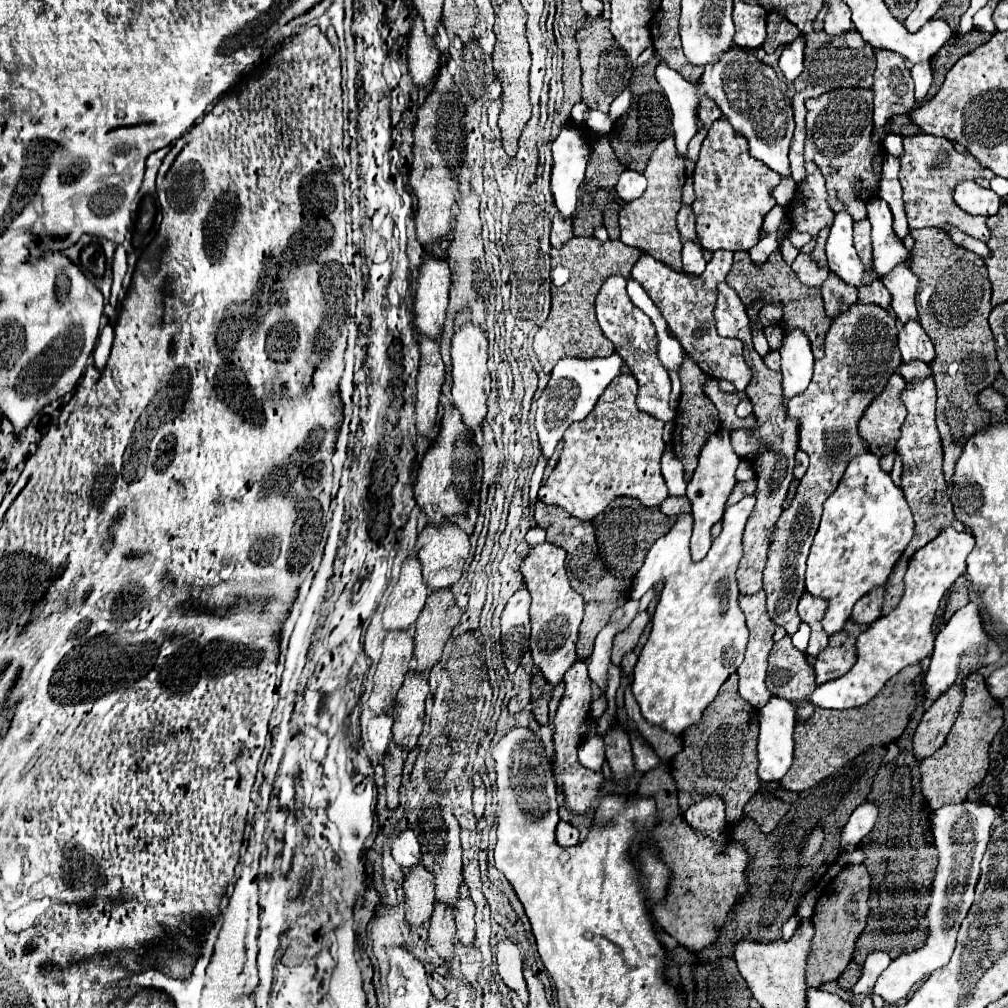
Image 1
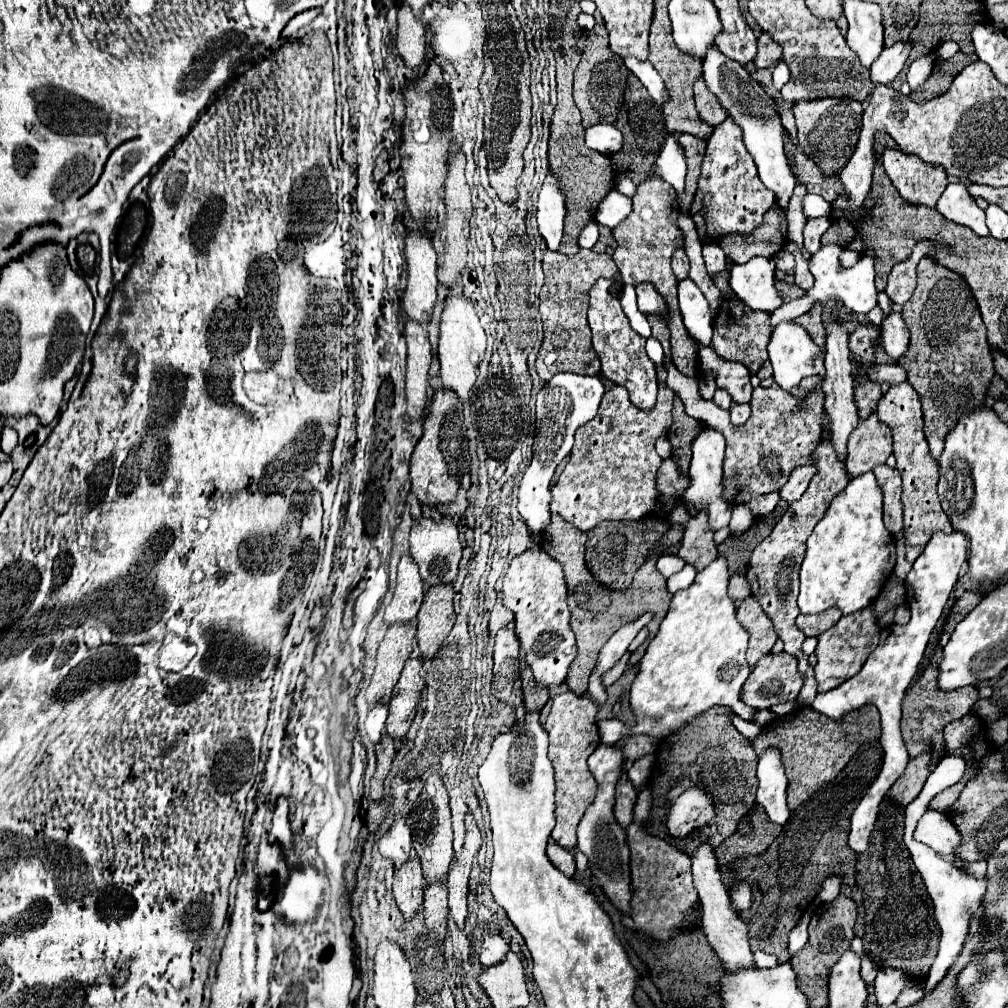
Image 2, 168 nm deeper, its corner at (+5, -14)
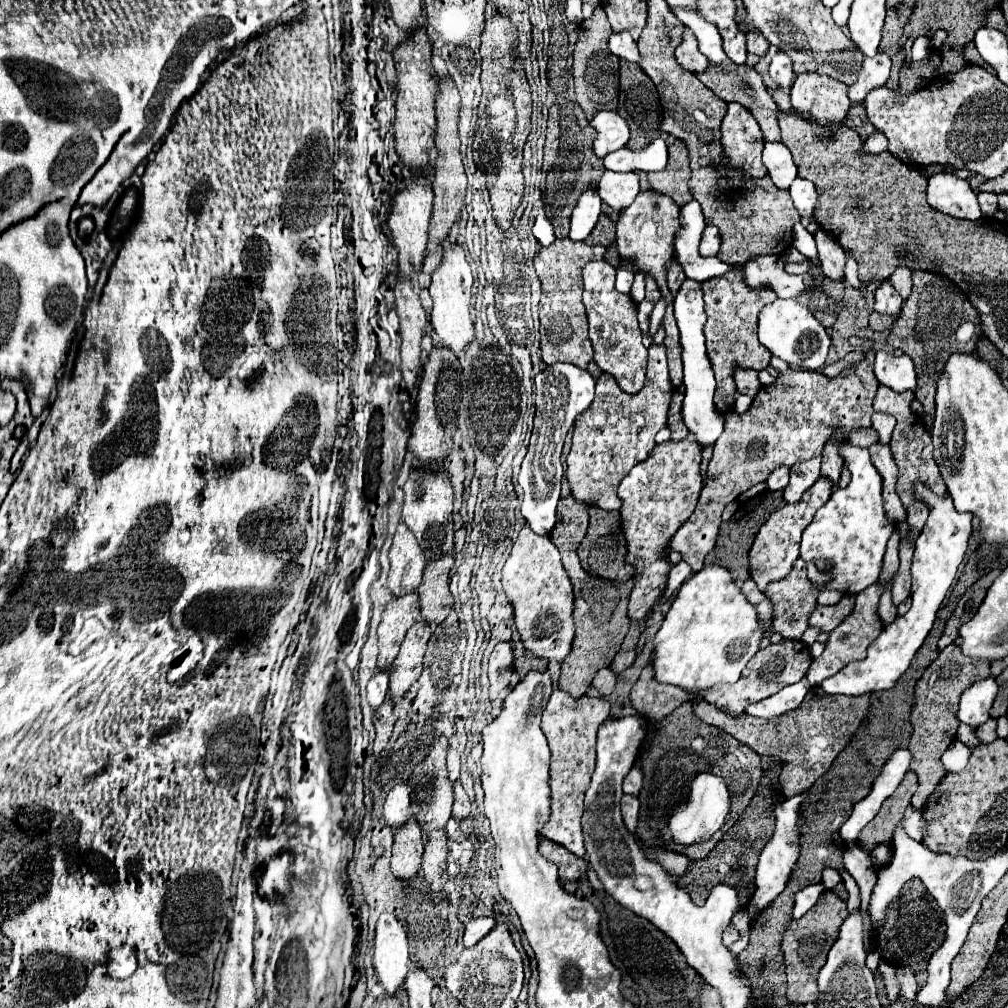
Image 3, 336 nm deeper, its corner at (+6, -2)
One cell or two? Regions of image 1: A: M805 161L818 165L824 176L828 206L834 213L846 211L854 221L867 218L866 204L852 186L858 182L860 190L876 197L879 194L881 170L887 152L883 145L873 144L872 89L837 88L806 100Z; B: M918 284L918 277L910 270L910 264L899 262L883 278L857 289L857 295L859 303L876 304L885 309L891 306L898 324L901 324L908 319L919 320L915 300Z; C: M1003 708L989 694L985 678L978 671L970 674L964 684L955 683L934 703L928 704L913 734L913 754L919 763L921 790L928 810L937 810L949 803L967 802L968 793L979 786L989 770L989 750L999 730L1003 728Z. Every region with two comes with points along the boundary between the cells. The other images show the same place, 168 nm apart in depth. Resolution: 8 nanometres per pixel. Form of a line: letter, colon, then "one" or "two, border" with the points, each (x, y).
A: one
B: two, border (881, 279), (891, 298), (891, 305)
C: two, border (963, 684), (964, 692), (961, 703), (943, 743), (933, 753), (918, 762)

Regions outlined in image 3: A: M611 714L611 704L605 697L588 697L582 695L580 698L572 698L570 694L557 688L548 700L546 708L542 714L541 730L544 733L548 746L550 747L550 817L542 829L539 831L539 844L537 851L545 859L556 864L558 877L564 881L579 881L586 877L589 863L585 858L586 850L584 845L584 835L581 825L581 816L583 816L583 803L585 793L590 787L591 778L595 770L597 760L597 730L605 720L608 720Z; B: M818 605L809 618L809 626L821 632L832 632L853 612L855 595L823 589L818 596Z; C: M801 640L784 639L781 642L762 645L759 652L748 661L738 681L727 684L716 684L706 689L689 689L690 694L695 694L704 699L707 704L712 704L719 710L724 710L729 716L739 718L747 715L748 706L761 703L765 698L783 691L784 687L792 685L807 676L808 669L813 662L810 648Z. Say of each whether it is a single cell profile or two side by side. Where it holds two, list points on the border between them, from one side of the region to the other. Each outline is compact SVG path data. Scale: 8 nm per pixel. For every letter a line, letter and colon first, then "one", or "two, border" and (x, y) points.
A: two, border (540, 838), (542, 836), (546, 837), (576, 855), (584, 857)
B: two, border (845, 595), (834, 604), (818, 605)
C: one

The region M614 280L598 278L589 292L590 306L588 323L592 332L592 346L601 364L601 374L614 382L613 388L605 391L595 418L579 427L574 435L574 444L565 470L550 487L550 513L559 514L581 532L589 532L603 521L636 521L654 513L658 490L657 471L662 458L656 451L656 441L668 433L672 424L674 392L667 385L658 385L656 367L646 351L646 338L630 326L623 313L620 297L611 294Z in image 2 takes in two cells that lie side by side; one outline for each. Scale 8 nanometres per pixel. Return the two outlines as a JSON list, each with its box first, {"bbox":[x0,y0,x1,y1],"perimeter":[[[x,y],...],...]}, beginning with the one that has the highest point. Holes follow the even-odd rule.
[{"bbox":[588,278,658,411],"perimeter":[[[598,278],[589,292],[588,323],[592,332],[592,346],[600,360],[602,376],[626,388],[636,408],[649,411],[655,407],[658,398],[656,367],[647,354],[646,338],[630,326],[629,319],[623,313],[620,297],[611,294],[613,281],[610,278]]]},{"bbox":[550,385,674,532],"perimeter":[[[614,385],[605,391],[595,418],[576,430],[569,462],[557,482],[550,487],[550,513],[559,514],[581,532],[589,532],[603,521],[636,521],[653,514],[658,498],[657,471],[662,464],[656,441],[671,427],[673,405],[674,392],[667,385],[658,385],[657,402],[649,411],[636,408],[629,399],[629,391],[622,386]]]}]

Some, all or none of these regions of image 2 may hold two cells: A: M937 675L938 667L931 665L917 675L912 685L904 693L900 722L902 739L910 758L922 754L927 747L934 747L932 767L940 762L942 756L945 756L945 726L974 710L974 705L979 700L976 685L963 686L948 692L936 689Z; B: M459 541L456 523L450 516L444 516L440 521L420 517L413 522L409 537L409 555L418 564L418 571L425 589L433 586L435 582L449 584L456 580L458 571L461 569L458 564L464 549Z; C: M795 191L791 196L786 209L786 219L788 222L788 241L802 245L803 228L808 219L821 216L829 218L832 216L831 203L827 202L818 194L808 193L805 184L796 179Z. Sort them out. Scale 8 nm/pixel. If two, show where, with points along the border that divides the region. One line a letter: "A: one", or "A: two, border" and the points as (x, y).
A: one
B: one
C: two, border (807, 192), (802, 198), (802, 210), (807, 219)

